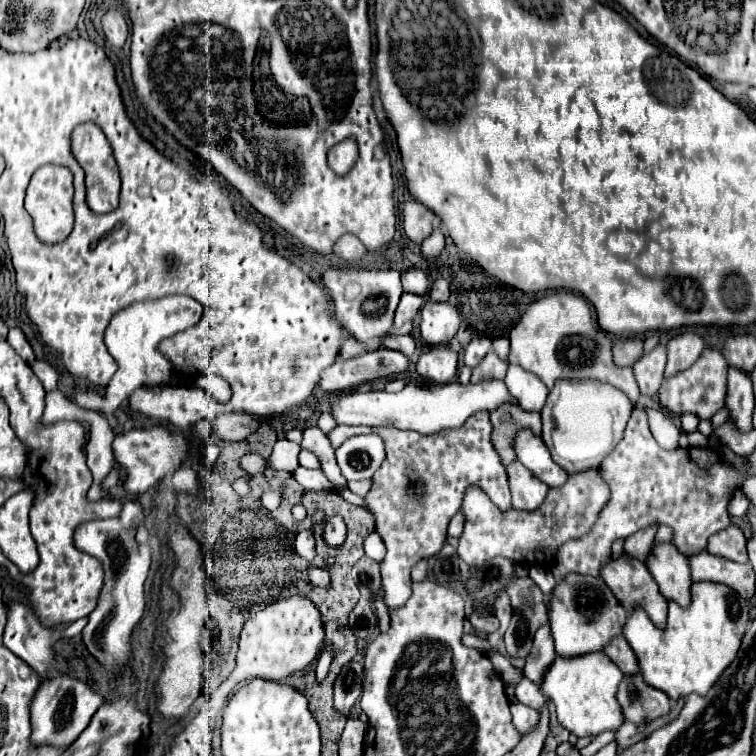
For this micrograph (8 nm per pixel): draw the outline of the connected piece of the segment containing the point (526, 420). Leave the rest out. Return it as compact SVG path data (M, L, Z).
M501 404L499 408L491 410L493 422L493 444L507 466L515 460L515 452L511 452L511 436L515 436L515 428L535 428L541 432L541 414L527 412L517 404Z

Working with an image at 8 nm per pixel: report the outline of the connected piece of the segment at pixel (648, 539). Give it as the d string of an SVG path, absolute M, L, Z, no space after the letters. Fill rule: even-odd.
M651 528L651 532L635 532L635 536L629 536L629 538L625 540L623 552L627 552L627 556L633 556L633 558L645 562L647 554L649 554L649 550L651 550L655 532L657 532L657 528Z

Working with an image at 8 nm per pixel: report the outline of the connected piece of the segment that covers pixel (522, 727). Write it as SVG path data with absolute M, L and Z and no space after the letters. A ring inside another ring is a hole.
M511 700L511 714L513 714L513 724L519 728L521 734L529 732L539 720L539 712L521 704L519 700Z

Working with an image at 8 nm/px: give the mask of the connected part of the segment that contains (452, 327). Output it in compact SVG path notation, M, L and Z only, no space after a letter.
M425 302L421 308L421 336L427 344L449 342L459 330L461 318L449 302Z

